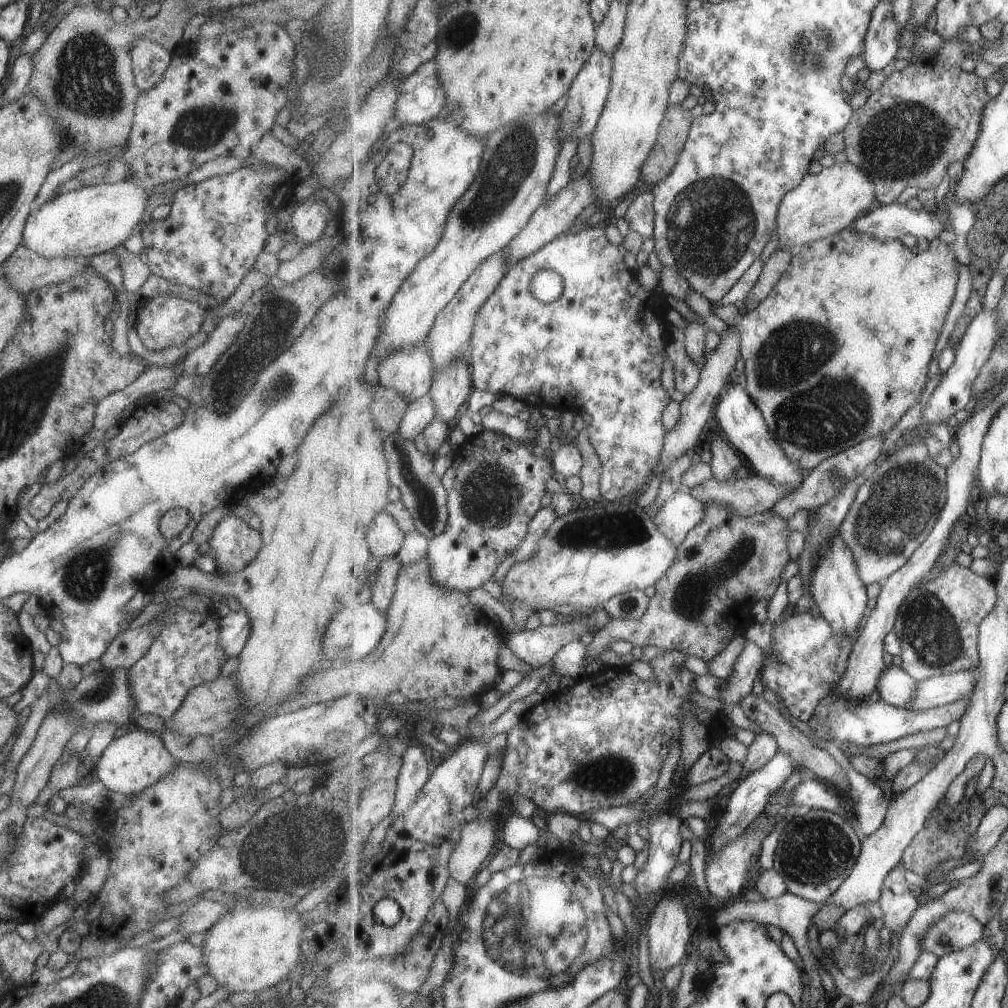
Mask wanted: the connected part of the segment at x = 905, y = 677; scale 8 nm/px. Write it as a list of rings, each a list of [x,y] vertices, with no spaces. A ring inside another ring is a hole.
[[[890,666],[880,677],[879,694],[884,702],[906,709],[918,698],[920,682],[897,666]]]

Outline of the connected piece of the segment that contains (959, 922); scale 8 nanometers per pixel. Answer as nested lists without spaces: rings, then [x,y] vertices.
[[[953,909],[927,930],[920,940],[920,950],[941,959],[972,946],[984,936],[983,933],[985,926],[973,914]]]

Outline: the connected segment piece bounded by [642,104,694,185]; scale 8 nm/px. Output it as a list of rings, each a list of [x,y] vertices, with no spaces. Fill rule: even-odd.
[[[680,104],[669,105],[656,145],[643,165],[642,181],[645,184],[656,185],[673,172],[689,140],[693,121],[690,110],[682,108]]]

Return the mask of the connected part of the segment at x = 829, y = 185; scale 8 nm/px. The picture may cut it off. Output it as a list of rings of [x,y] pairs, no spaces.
[[[848,161],[822,168],[818,174],[807,175],[801,186],[791,190],[781,202],[777,214],[778,248],[793,246],[800,249],[809,242],[839,234],[851,226],[861,214],[876,206],[875,182],[859,166]]]

